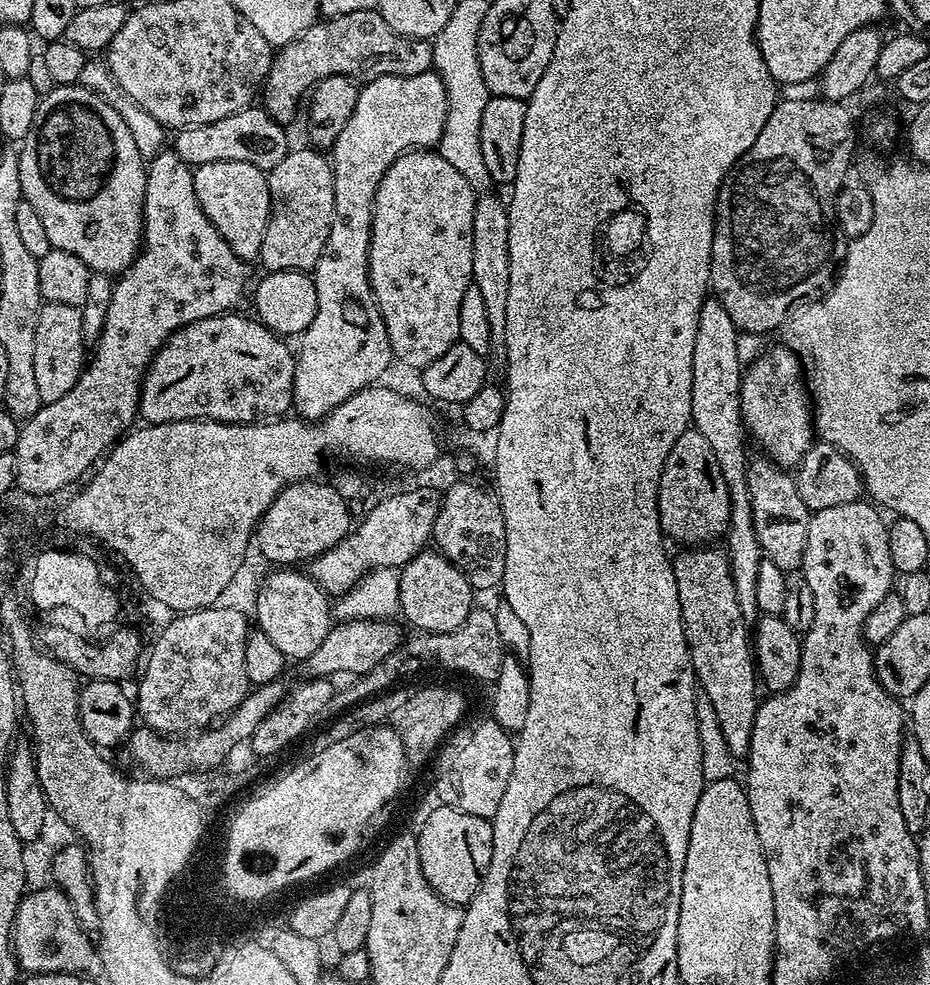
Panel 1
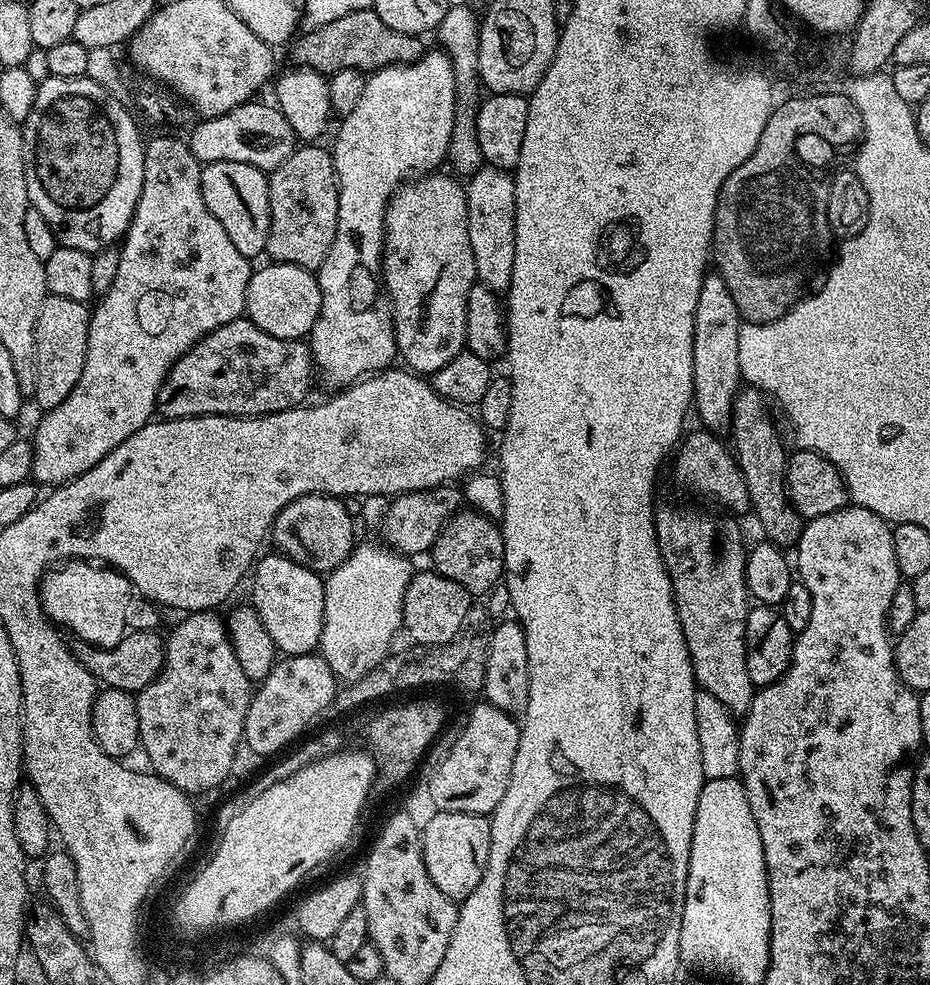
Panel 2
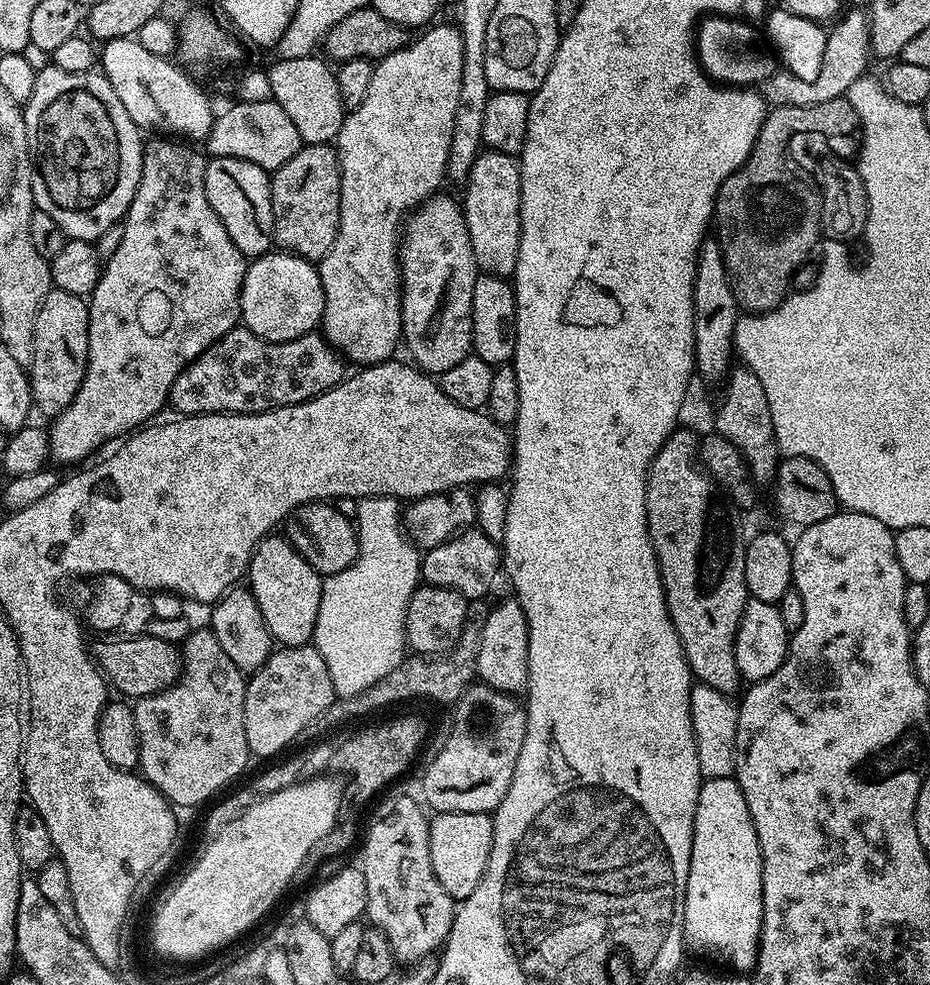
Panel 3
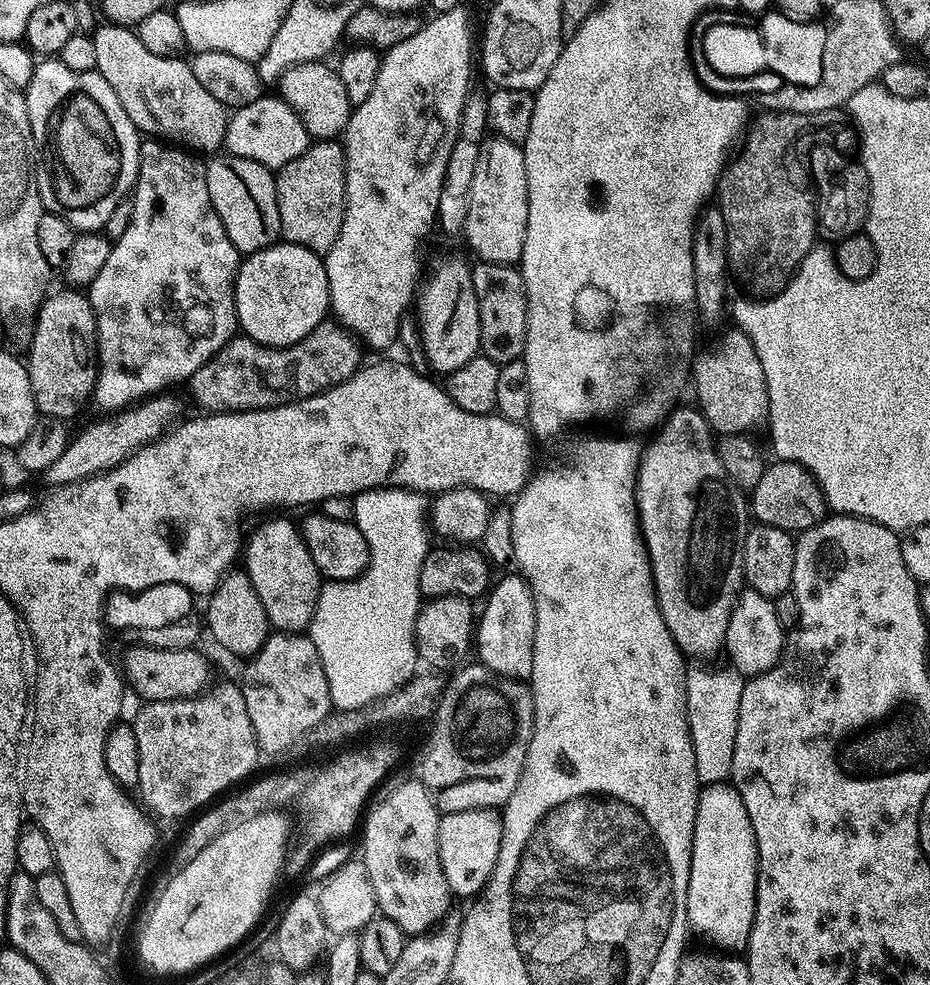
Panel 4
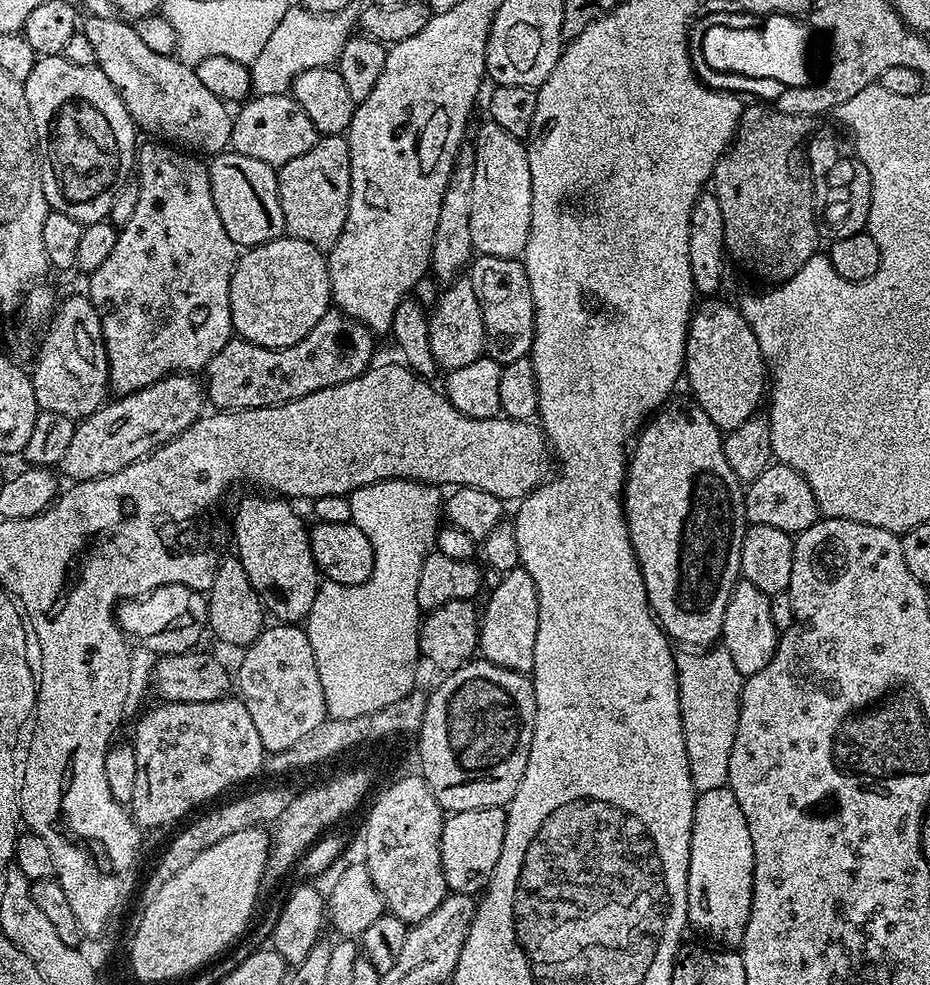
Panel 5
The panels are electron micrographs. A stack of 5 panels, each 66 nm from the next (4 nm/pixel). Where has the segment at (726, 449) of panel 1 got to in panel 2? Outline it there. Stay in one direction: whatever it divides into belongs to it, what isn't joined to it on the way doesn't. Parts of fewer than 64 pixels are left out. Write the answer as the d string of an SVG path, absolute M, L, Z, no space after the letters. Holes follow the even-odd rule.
M712 270L702 282L702 290L698 290L698 306L694 310L694 382L692 398L694 412L700 415L705 429L713 434L720 434L731 425L732 407L736 401L736 393L742 387L742 377L738 366L738 334L742 317L738 306L734 306L734 298L730 298L730 290L726 290L726 282L722 282L719 272Z

